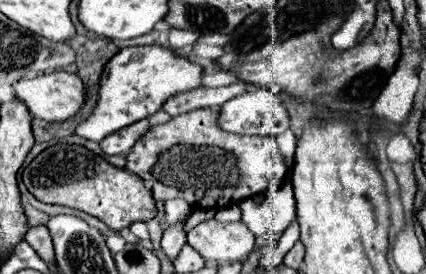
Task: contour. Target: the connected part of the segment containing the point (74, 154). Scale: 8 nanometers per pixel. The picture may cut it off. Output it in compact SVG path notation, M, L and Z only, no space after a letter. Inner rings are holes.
M77 144L49 146L23 170L23 182L37 200L91 214L115 232L129 228L133 222L149 222L157 216L153 194L139 176L105 162L101 156Z

